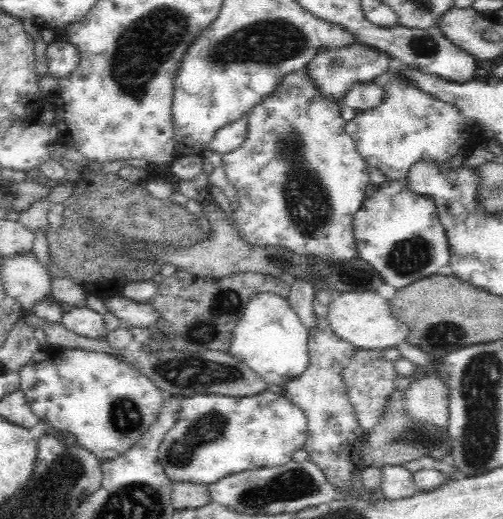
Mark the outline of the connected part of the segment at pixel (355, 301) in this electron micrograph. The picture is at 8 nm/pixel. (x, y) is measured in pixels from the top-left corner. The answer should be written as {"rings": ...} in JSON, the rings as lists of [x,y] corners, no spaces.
{"rings":[[[349,291],[344,294],[335,296],[325,310],[324,320],[335,334],[335,337],[346,341],[355,350],[383,350],[387,347],[394,347],[399,342],[404,341],[405,335],[408,334],[408,327],[404,323],[399,323],[390,312],[388,300],[380,298],[376,291]]]}

